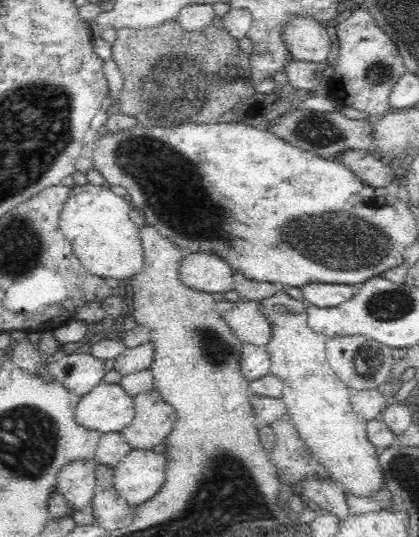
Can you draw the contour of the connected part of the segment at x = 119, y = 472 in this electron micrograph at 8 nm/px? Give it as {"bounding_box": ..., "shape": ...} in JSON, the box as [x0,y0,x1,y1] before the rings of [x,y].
{"bounding_box":[113,449,166,509],"shape":[[[135,449],[114,465],[113,473],[115,491],[135,509],[165,483],[166,458],[151,450]]]}

